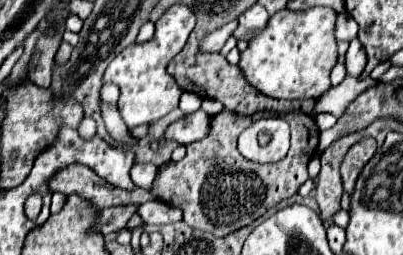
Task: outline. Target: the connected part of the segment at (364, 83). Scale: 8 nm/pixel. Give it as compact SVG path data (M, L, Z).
M345 77L343 83L339 83L337 87L331 87L327 91L327 95L323 95L321 99L317 99L315 109L313 109L313 117L317 117L319 113L331 113L335 117L343 115L343 109L347 107L347 103L351 103L355 93L365 91L367 87L378 84L377 80L371 77L359 79L359 77Z

